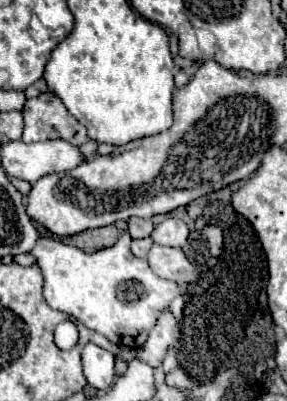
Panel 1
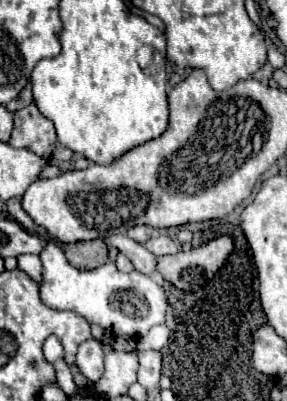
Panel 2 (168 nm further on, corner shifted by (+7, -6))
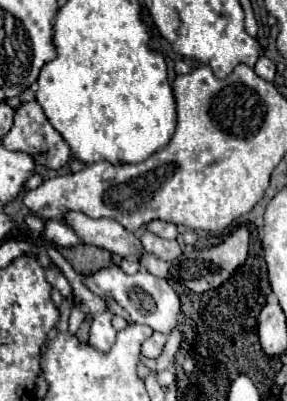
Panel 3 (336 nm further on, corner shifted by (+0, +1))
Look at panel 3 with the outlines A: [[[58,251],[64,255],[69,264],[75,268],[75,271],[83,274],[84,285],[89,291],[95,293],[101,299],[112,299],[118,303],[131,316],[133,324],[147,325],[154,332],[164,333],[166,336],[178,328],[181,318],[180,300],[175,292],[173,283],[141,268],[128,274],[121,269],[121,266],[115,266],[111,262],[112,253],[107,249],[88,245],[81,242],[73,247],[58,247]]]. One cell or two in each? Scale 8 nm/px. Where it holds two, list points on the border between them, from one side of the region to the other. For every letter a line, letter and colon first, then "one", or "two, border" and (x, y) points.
A: two, border (111, 263), (109, 266), (104, 266), (84, 276)

